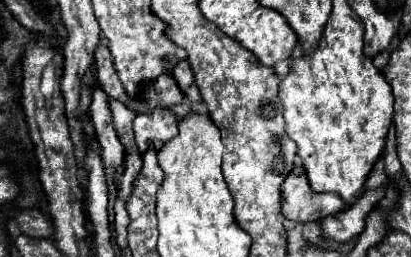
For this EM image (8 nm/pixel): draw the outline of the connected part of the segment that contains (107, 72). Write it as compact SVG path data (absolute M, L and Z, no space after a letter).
M99 43L95 47L95 73L97 73L97 81L101 83L103 91L115 99L115 85L119 87L119 77L117 71L113 67L113 59L111 57L103 57L105 53L101 51L109 51L105 43Z

